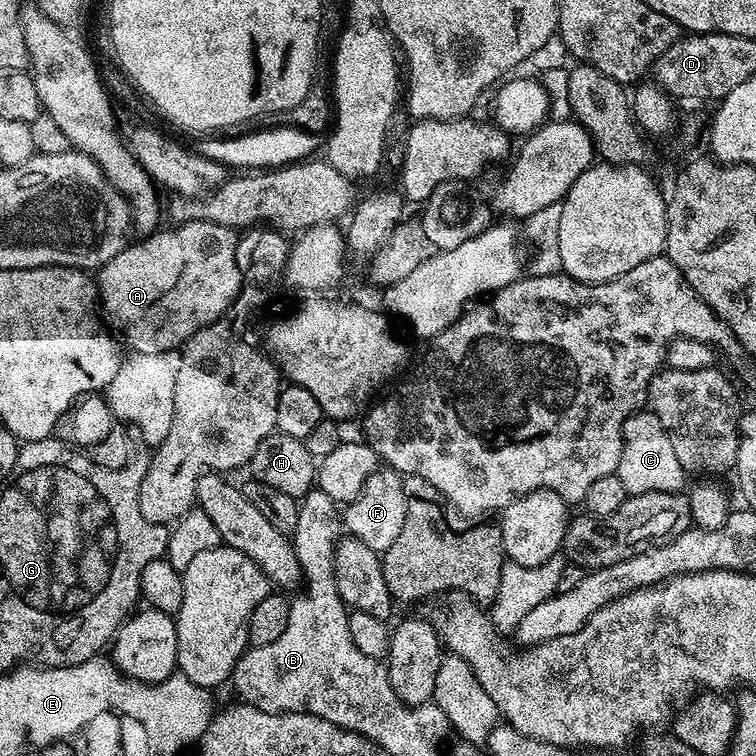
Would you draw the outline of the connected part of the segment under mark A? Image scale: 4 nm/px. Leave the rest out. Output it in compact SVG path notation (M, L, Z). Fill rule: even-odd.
M186 220L179 223L173 232L160 232L149 235L149 240L144 240L141 244L136 242L129 243L118 254L114 254L114 258L110 258L110 262L100 265L98 269L98 294L100 300L104 302L105 308L114 319L118 320L124 330L124 336L131 345L132 352L141 352L142 354L172 354L177 351L184 343L186 343L198 330L202 330L208 324L212 324L215 320L221 319L225 315L224 312L239 297L242 287L242 264L236 261L236 248L238 252L238 235L237 229L228 228L224 224L215 224L209 220Z

